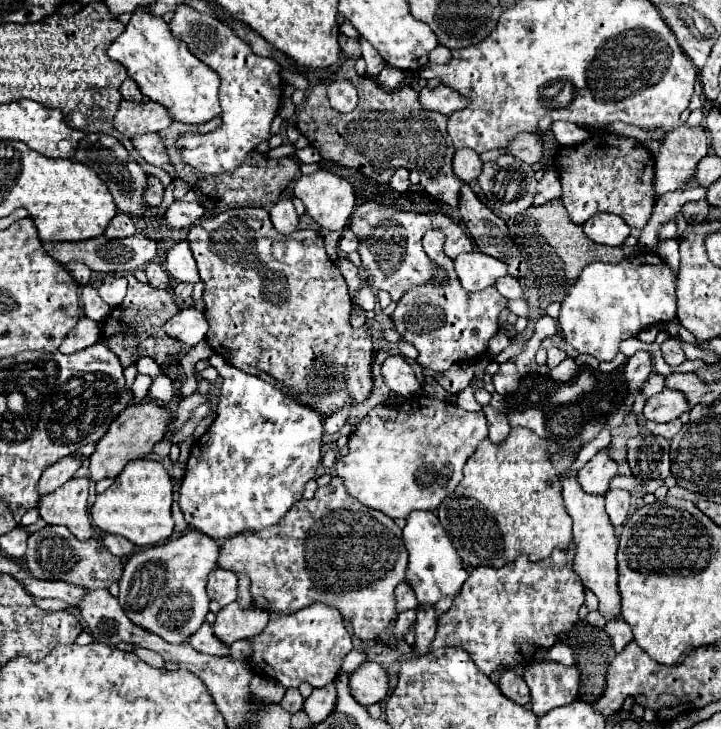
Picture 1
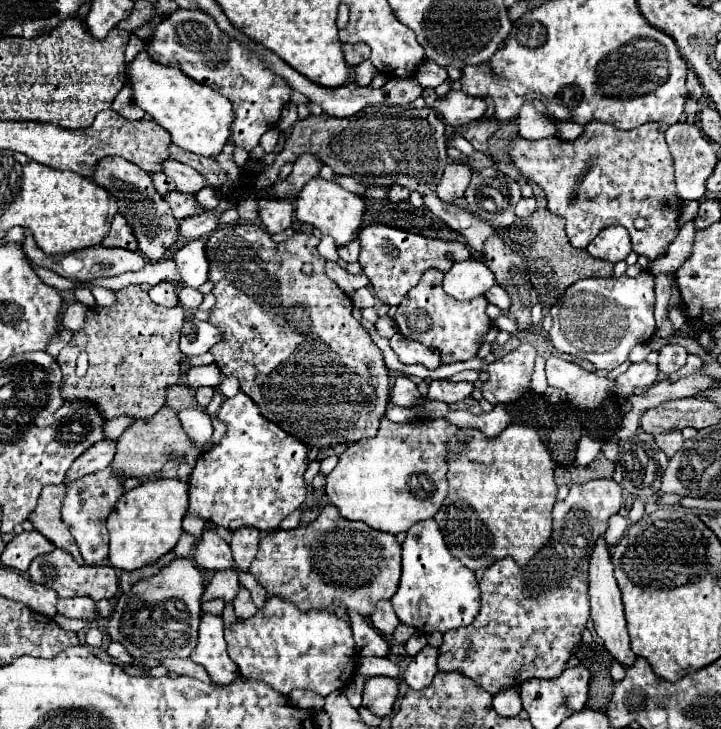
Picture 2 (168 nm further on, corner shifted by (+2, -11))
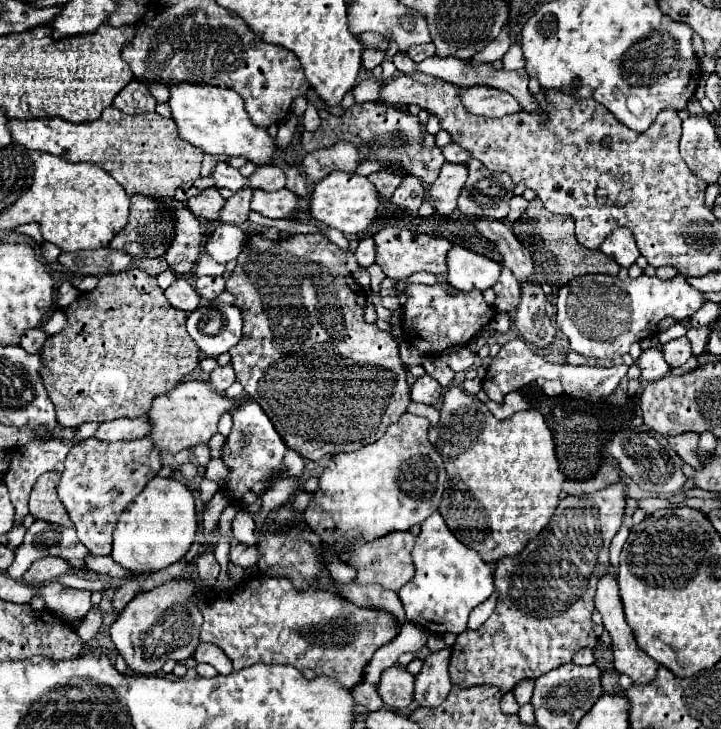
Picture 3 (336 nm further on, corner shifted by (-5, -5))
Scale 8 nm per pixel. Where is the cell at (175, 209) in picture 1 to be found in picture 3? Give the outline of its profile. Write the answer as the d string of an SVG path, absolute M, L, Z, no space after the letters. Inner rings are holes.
M247 187L247 189L239 189L239 193L235 193L233 197L229 197L225 201L225 207L219 211L217 221L219 223L235 223L235 225L247 221L251 193L253 193L253 189Z

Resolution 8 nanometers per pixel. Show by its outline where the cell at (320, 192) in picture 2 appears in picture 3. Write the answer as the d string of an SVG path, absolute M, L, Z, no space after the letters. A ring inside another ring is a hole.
M339 171L319 181L309 201L309 213L323 225L341 231L343 235L363 233L375 219L377 207L379 207L379 195L375 185L367 177L359 177L353 173L339 173Z

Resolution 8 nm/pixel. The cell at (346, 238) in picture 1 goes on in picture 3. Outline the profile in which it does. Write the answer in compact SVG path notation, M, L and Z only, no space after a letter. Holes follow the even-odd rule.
M365 237L365 239L359 241L355 257L357 257L357 261L359 261L361 267L367 267L367 265L375 263L375 243L373 243L371 237Z

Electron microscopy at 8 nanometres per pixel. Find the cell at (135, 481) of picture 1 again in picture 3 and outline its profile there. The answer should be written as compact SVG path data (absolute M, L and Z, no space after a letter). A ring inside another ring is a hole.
M153 477L143 493L131 501L121 513L115 535L111 557L131 573L153 573L165 569L185 557L197 533L197 511L195 499L185 483L169 477Z

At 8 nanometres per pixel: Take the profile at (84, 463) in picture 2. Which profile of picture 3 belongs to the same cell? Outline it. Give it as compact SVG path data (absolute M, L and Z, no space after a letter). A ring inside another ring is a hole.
M147 415L137 419L115 419L101 423L101 427L95 433L97 441L135 441L139 437L145 437L149 431L149 419Z

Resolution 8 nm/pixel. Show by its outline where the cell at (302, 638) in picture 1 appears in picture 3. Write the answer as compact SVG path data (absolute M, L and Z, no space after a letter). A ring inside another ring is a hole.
M253 575L251 581L239 585L229 601L215 599L213 603L205 605L201 601L199 609L203 613L203 627L201 627L201 641L213 643L225 651L225 655L233 661L235 669L245 669L255 663L279 663L279 665L293 665L299 671L311 669L315 675L325 675L339 685L351 689L357 683L363 681L363 669L371 661L373 653L389 643L399 627L395 619L389 613L375 611L375 609L361 609L339 595L323 589L311 589L311 591L297 591L291 581L285 581L283 577L265 577L265 575Z

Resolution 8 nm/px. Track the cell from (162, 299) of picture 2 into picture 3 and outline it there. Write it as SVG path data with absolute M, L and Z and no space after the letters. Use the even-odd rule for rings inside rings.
M177 277L175 283L169 289L165 289L165 293L167 293L167 299L173 307L183 309L187 313L201 305L199 293L195 291L195 287L185 277Z

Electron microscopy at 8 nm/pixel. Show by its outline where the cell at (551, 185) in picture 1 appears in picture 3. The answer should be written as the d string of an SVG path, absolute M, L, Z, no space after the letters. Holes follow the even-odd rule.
M517 195L517 197L513 197L511 199L511 211L509 211L509 215L507 215L507 221L517 221L525 211L527 211L527 199L525 197L521 197L521 195Z

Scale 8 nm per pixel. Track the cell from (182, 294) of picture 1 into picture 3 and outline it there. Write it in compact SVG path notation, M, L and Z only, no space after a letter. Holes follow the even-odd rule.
M199 277L195 281L195 289L199 291L201 299L213 301L219 293L225 291L225 279L223 277Z

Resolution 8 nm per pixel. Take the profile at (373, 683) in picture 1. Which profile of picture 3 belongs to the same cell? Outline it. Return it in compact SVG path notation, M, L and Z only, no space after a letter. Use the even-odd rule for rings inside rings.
M401 665L383 671L377 691L387 709L405 709L413 701L413 679L415 677Z

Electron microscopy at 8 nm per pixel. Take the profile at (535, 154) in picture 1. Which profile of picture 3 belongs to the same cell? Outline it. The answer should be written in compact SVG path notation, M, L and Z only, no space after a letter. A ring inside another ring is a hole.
M455 143L443 147L443 155L449 163L467 163L467 161L471 161L471 153L467 153L467 149L461 149Z

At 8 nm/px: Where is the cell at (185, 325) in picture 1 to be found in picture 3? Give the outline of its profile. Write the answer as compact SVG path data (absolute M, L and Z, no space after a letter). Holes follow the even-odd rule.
M235 305L199 307L187 317L187 333L205 355L221 355L241 339L243 319Z

